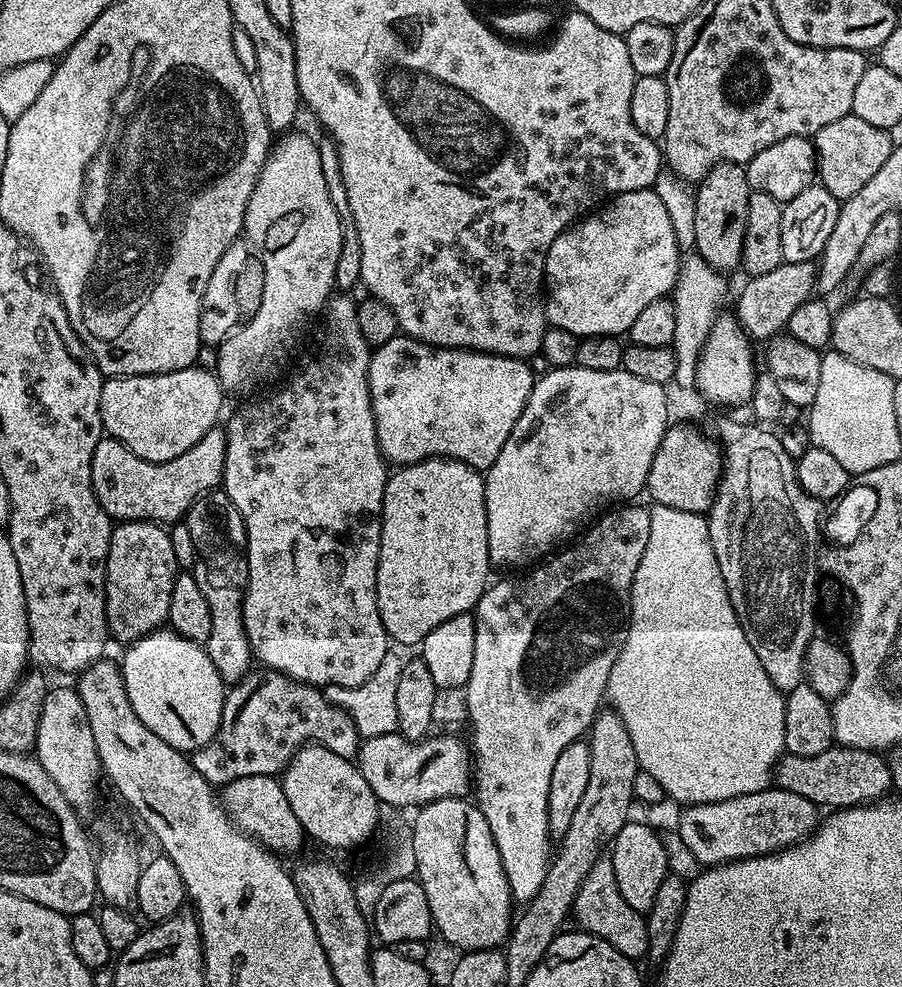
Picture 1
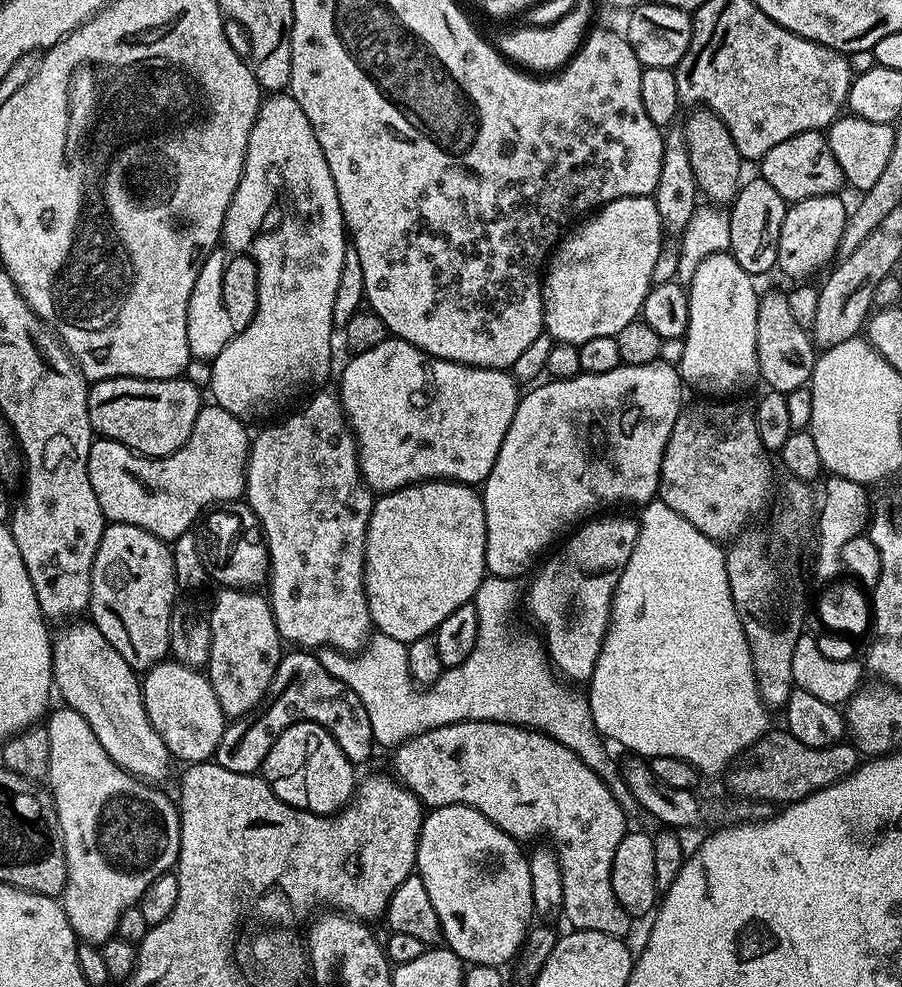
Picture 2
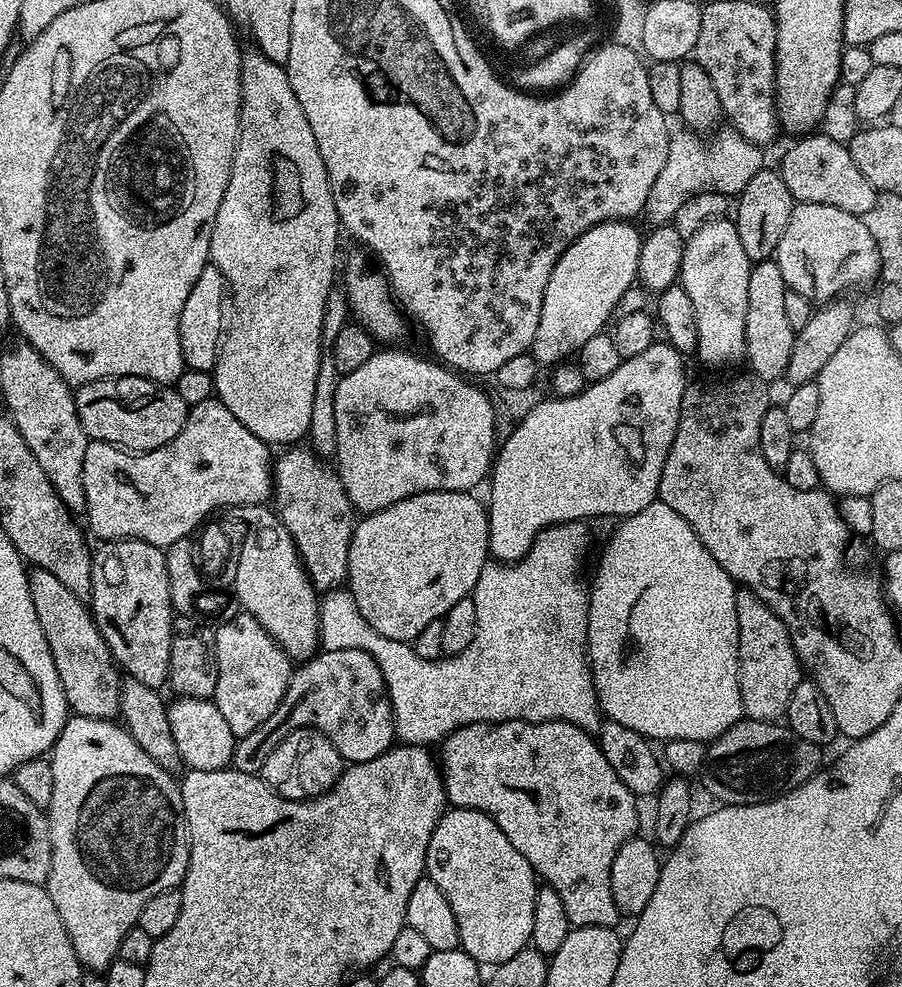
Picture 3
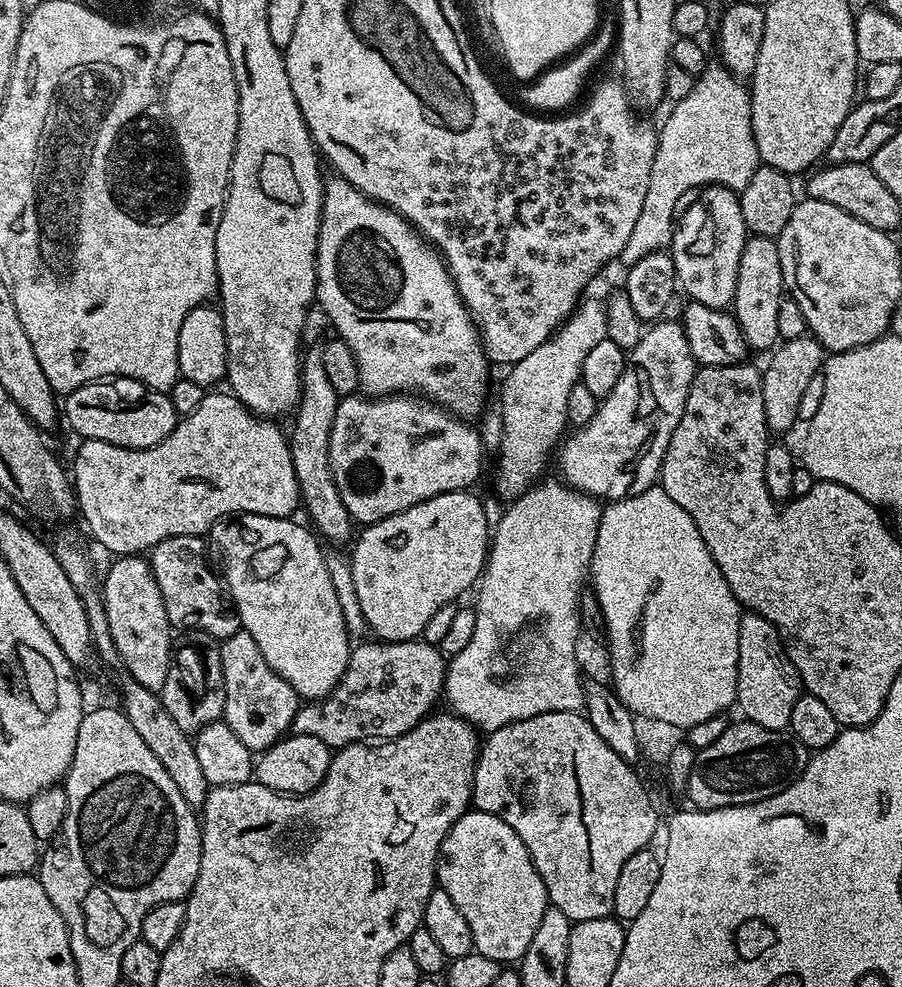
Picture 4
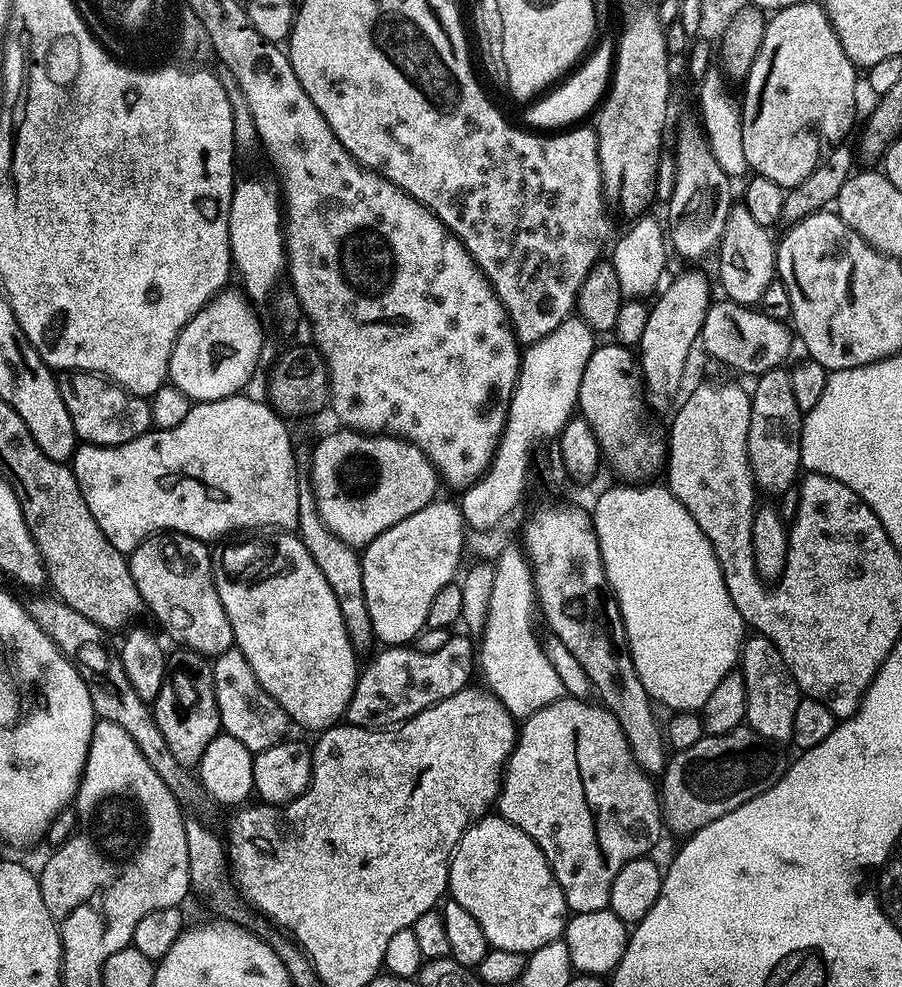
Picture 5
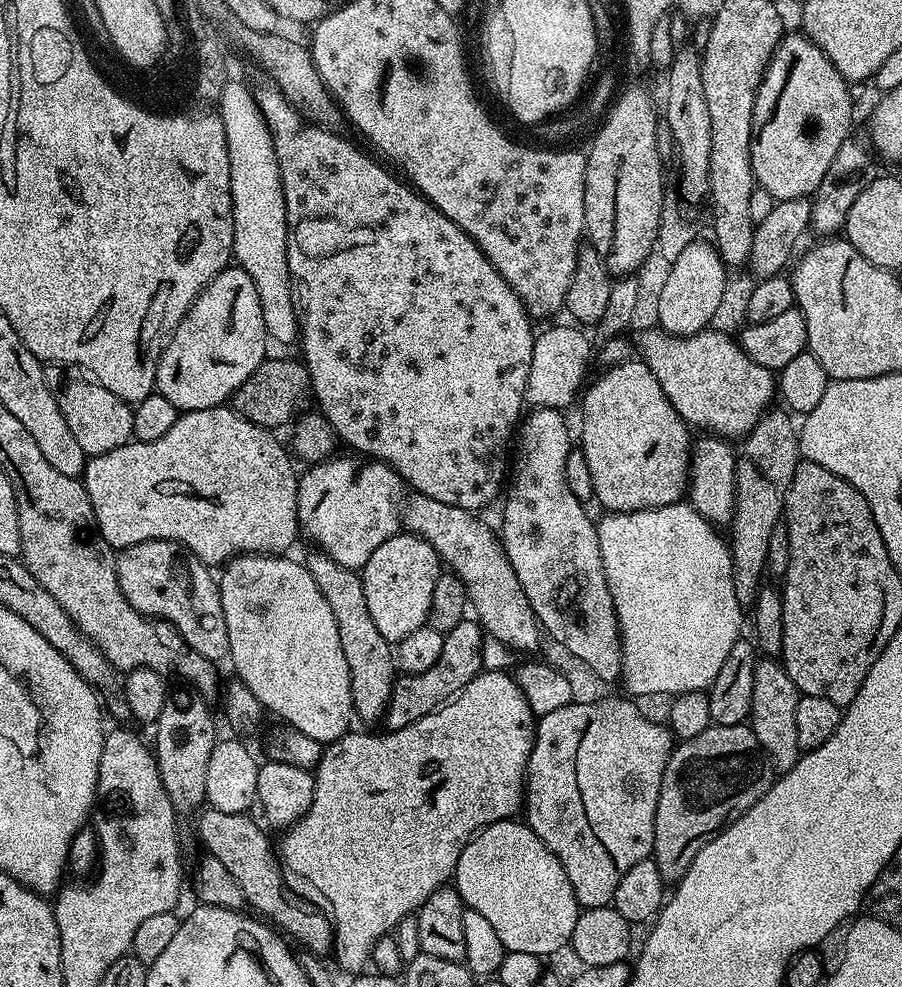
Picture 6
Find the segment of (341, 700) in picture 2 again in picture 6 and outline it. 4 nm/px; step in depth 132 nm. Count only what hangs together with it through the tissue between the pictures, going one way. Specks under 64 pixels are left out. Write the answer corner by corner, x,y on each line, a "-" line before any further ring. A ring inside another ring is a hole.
466,618
454,626
454,630
444,633
442,654
438,662
425,672
414,672
399,677
393,694
388,699
388,707
382,717
383,727
388,730
405,728
415,720
421,720
426,714
443,708
448,701
456,697
464,687
479,676
484,668
484,642
486,633
475,619

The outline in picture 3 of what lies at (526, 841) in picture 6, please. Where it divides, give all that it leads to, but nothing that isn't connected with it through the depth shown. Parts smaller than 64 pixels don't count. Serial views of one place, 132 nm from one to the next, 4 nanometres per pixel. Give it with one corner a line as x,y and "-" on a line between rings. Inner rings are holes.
452,808
445,811
444,815
440,817
438,826
434,826
434,834
430,834
430,846
426,850
424,871
427,879
432,880
434,886
438,886
438,890
442,890
442,894
446,894
446,902
450,902
450,910
454,910
454,919
458,922
460,947
469,952
476,959
477,964
481,966
504,964
508,959
514,957
514,954
518,954
522,949
529,947
534,930
534,898
538,887
538,877
532,871
530,862
526,862
524,855
518,850
514,850
514,846
510,846
510,838
506,838
506,834
502,834
502,830
498,830
496,823
486,814
469,808

